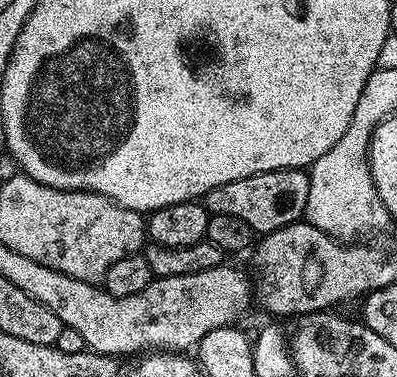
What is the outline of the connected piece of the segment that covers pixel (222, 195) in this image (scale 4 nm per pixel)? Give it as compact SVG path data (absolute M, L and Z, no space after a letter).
M306 169L264 171L260 175L236 179L232 183L224 183L224 187L208 191L204 204L211 215L236 215L236 219L244 219L244 223L248 223L255 234L265 235L280 227L288 227L294 221L303 220L309 182L310 174Z

